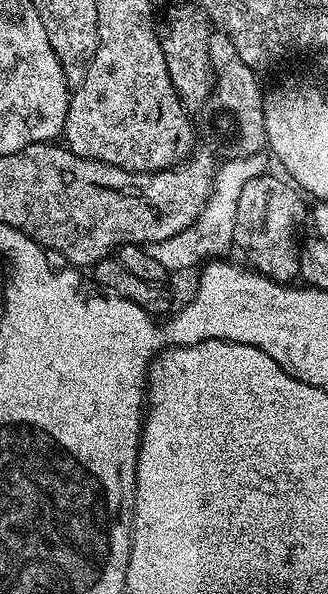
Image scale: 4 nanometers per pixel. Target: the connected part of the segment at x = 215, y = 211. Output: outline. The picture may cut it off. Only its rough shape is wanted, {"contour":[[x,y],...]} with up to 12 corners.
{"contour":[[265,151],[224,160],[186,235],[159,245],[175,272],[234,246],[246,182],[270,170]]}

